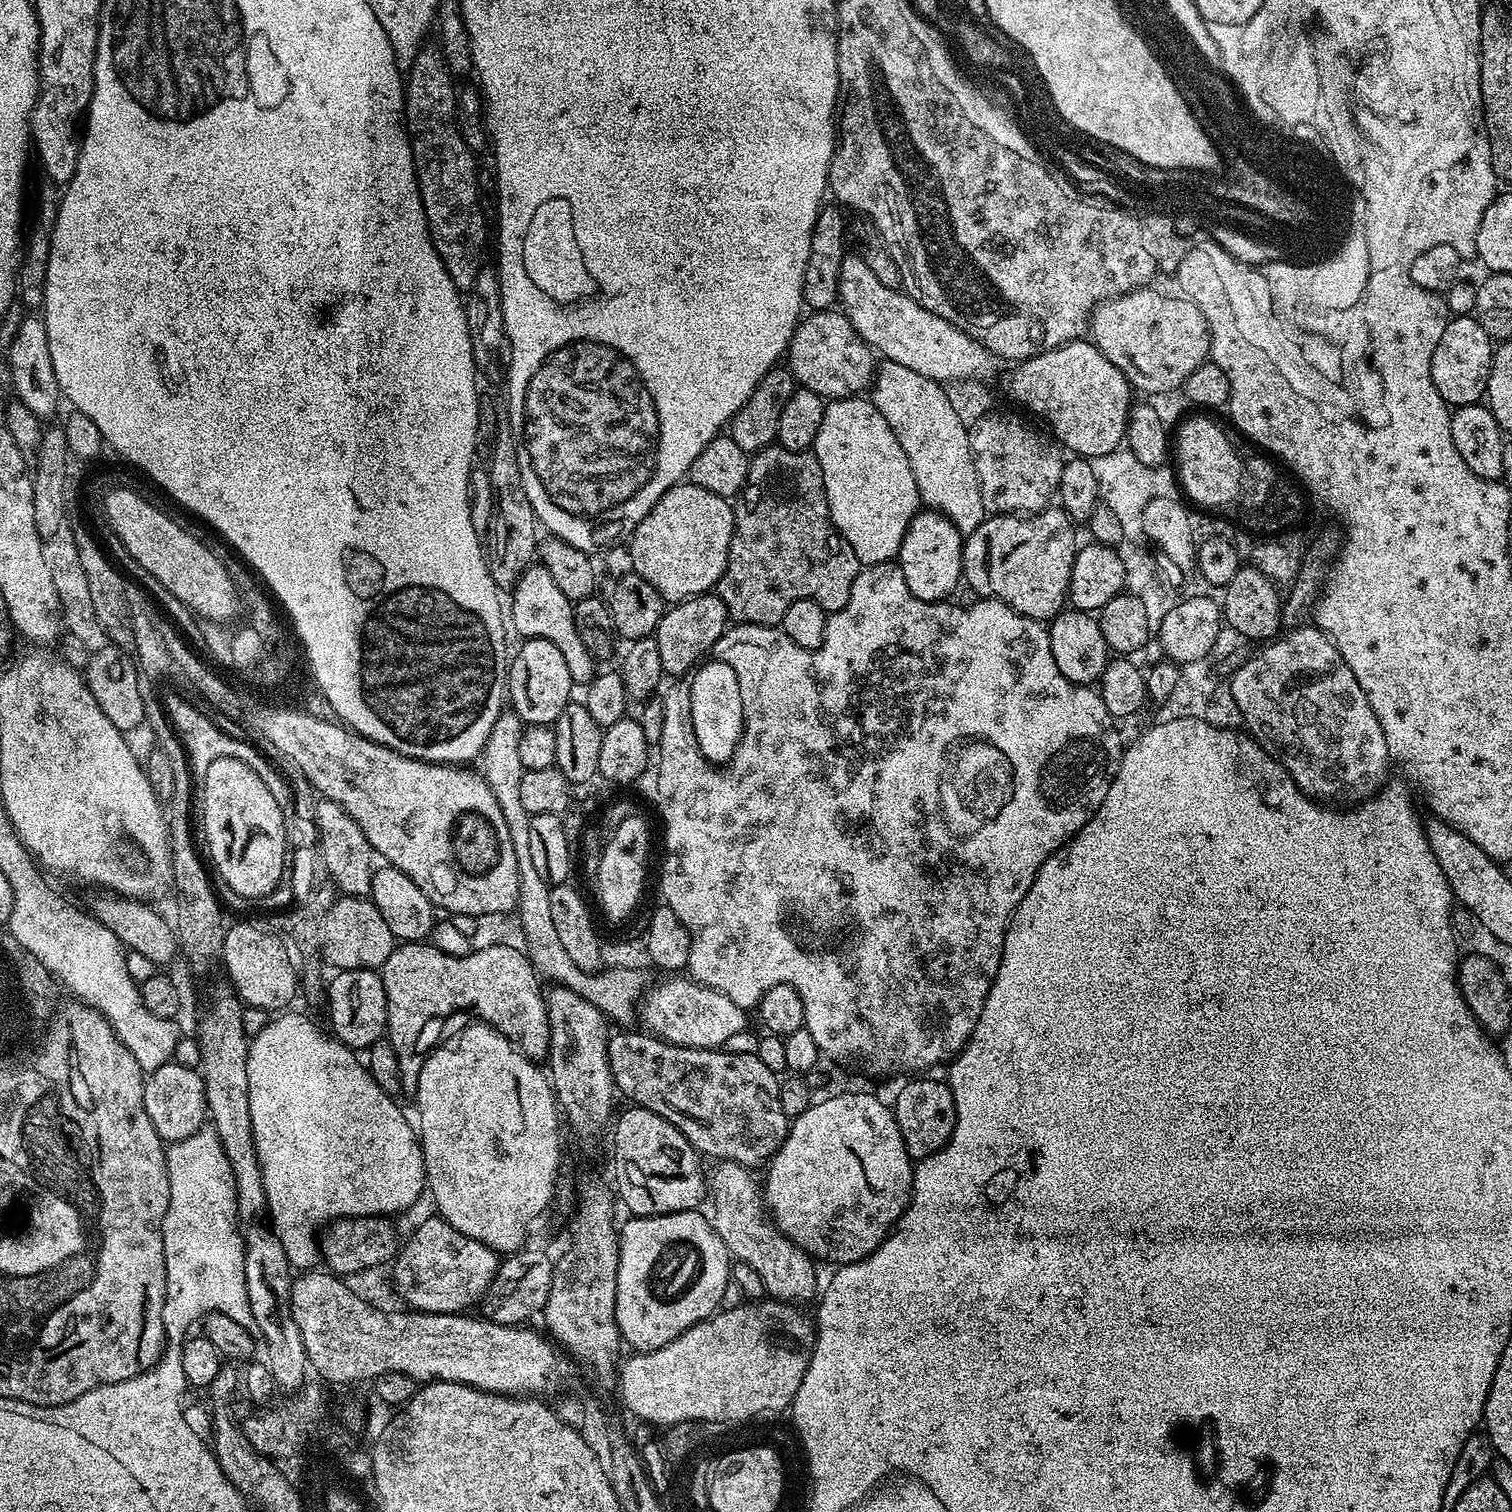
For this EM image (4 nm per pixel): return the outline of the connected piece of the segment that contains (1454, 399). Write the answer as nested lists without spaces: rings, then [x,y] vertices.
[[[1453,315],[1449,319],[1446,330],[1442,330],[1442,338],[1438,338],[1438,346],[1434,346],[1434,358],[1430,362],[1434,386],[1445,404],[1478,404],[1485,399],[1493,351],[1494,340],[1488,336],[1474,315]]]

